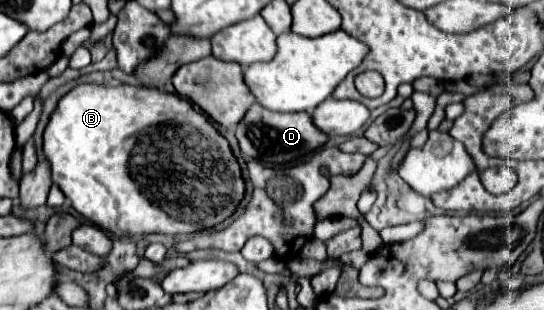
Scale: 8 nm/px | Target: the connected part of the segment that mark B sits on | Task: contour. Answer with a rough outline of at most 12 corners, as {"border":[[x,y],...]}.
{"border":[[83,83],[51,179],[113,235],[223,223],[245,181],[175,95]]}

